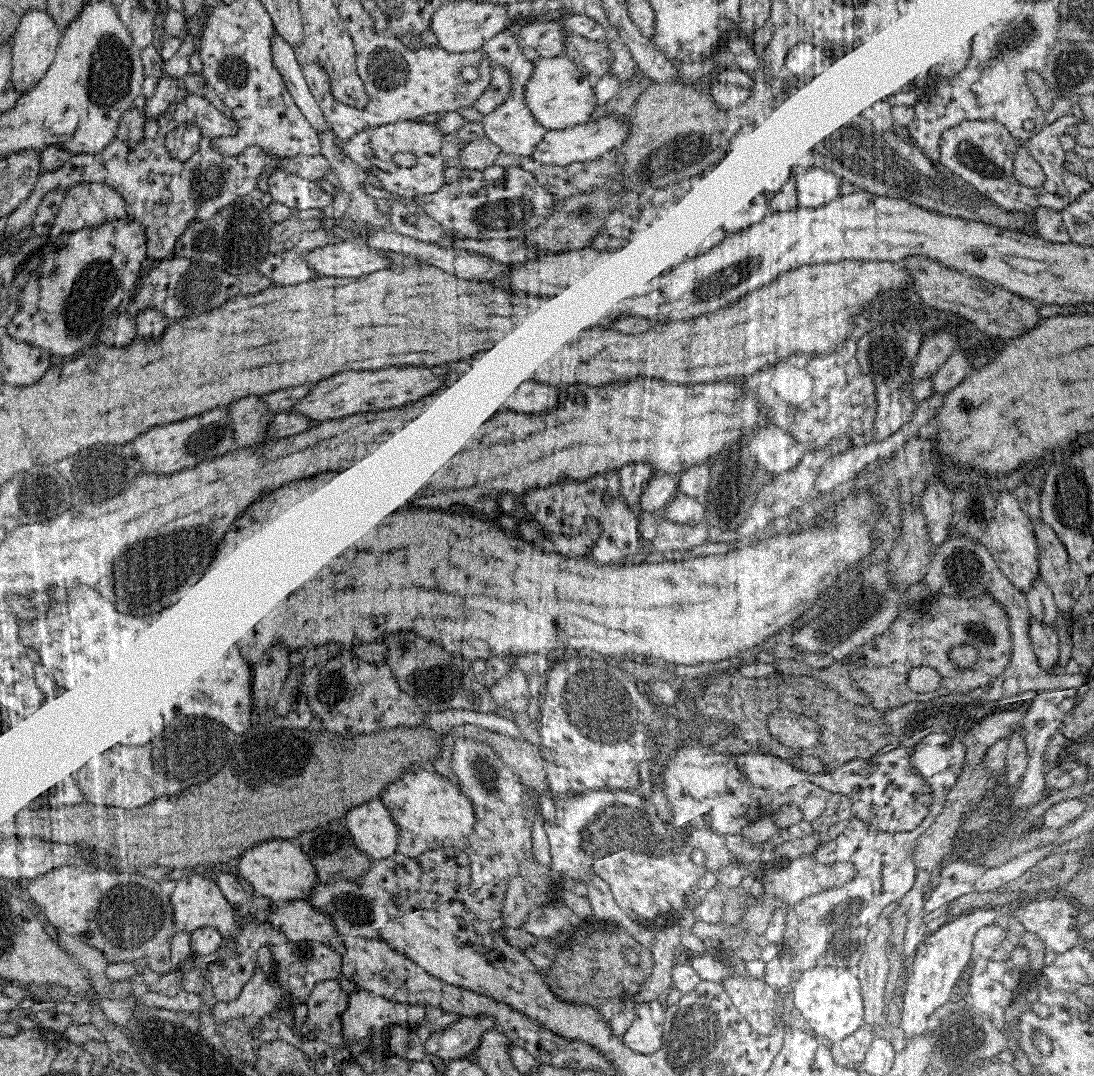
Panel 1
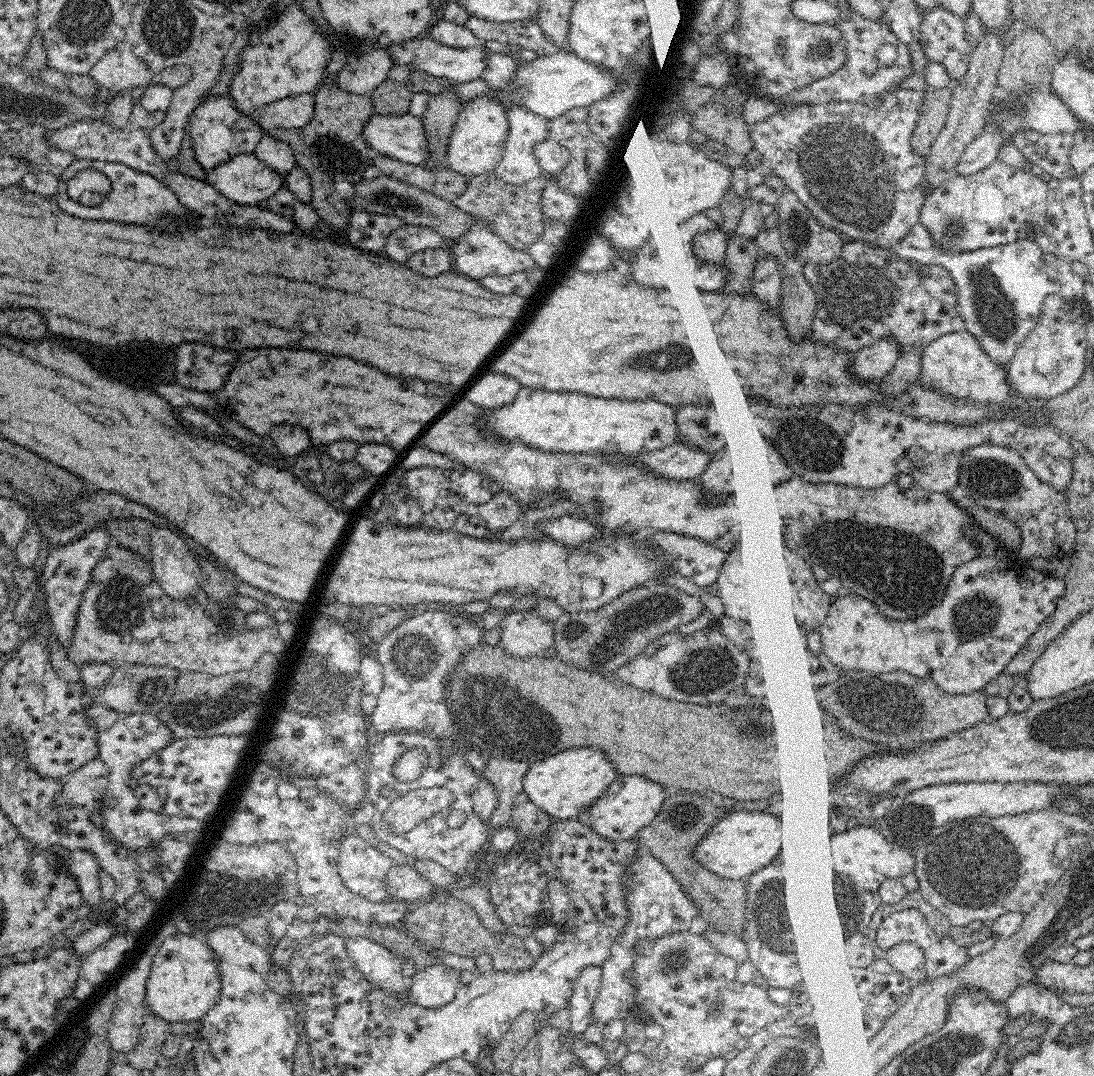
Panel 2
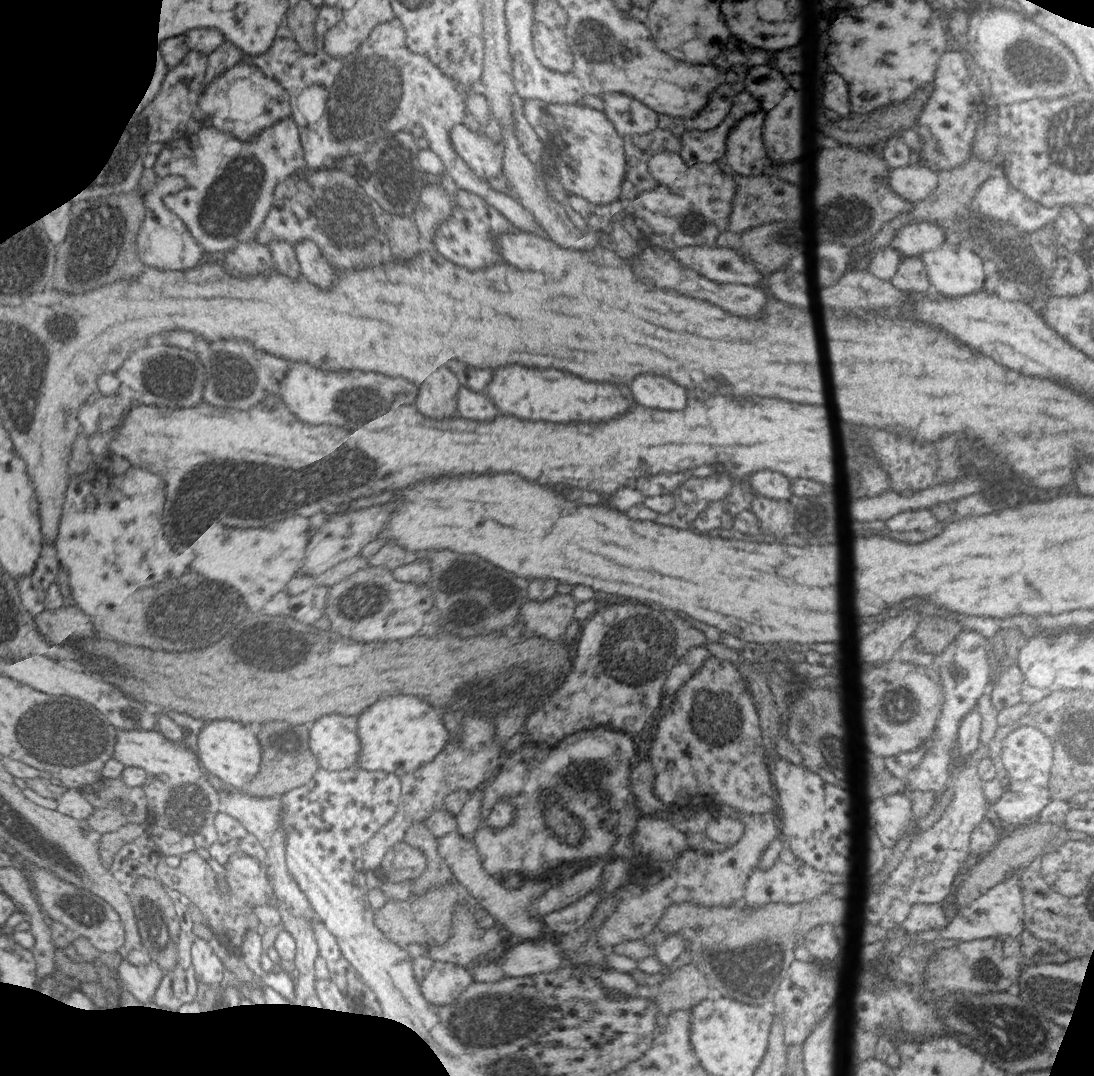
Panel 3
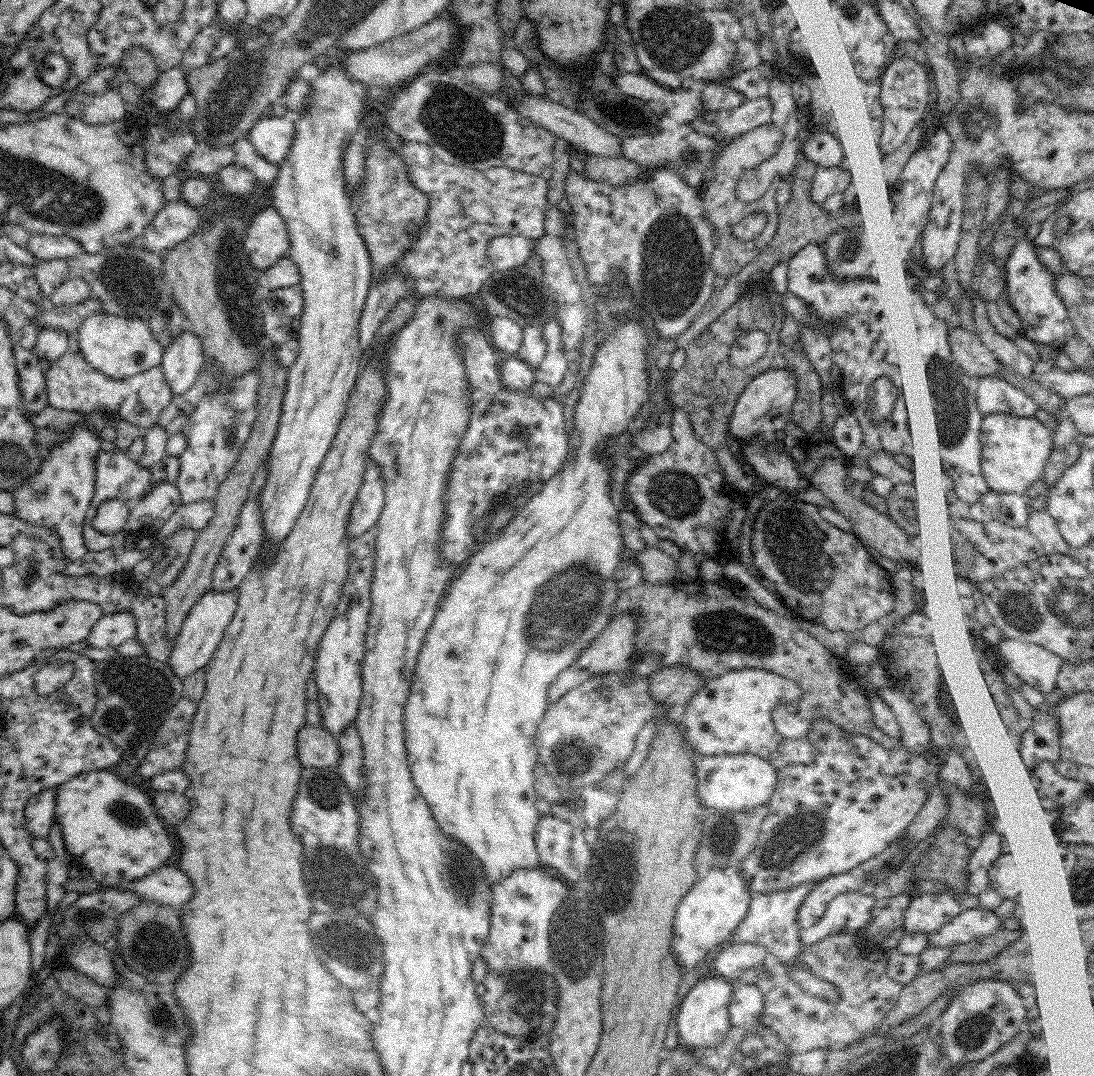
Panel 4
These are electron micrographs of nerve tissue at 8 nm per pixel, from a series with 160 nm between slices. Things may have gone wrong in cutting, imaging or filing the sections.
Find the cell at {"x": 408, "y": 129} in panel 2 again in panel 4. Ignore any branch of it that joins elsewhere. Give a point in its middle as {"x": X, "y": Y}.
{"x": 182, "y": 360}

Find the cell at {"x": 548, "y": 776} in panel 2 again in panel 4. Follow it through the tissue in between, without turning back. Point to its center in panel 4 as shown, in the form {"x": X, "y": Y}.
{"x": 730, "y": 716}

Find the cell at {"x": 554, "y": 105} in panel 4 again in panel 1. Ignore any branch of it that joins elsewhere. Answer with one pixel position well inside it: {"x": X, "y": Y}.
{"x": 937, "y": 502}

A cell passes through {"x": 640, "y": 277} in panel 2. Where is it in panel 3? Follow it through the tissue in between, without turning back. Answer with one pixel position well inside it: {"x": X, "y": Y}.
{"x": 471, "y": 240}

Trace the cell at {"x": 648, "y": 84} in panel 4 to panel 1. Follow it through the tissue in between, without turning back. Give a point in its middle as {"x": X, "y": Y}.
{"x": 1015, "y": 547}

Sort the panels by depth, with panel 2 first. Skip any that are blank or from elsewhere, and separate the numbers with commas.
2, 3, 1, 4

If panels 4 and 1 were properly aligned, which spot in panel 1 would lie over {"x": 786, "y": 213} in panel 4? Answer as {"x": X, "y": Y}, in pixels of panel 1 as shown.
{"x": 942, "y": 707}

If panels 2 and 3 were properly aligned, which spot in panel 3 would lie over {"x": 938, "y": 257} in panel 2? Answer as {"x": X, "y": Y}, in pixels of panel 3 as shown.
{"x": 280, "y": 167}

